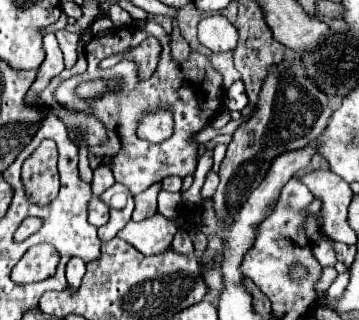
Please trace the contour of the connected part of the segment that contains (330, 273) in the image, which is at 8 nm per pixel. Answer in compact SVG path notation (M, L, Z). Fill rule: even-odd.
M324 267L322 270L321 278L315 285L316 290L318 292L325 292L333 283L337 275L338 272L334 267Z

